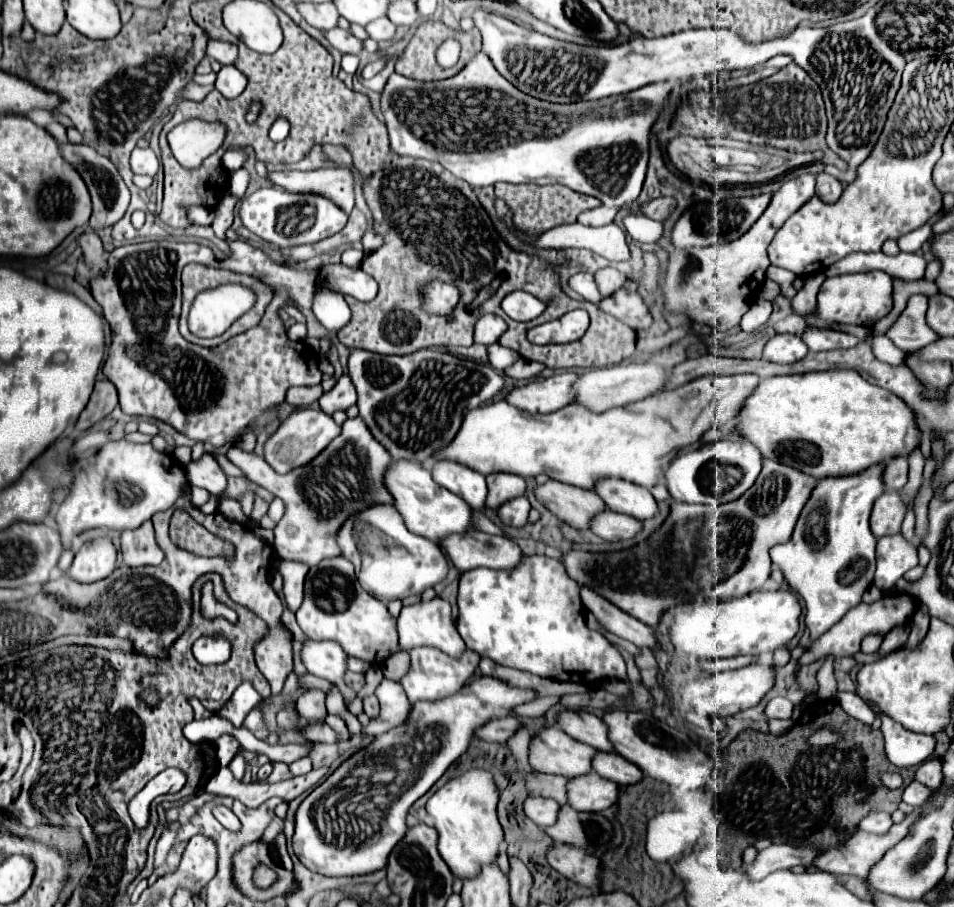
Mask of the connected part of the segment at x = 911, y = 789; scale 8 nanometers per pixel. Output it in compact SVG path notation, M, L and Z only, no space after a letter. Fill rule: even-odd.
M912 782L912 784L908 784L906 790L904 790L904 802L910 804L910 806L914 806L914 808L918 808L918 806L924 804L924 800L930 796L930 792L932 792L930 788L920 786L918 782Z

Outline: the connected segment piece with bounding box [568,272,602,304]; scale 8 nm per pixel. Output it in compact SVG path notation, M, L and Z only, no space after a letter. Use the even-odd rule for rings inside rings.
M578 272L578 274L570 276L568 286L570 286L576 294L580 294L584 300L590 300L590 302L594 302L594 304L602 300L602 296L600 296L600 292L598 292L598 288L596 288L596 282L594 282L594 276L592 276L592 274Z

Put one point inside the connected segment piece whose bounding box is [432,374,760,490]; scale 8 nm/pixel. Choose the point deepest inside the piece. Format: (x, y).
(575, 446)

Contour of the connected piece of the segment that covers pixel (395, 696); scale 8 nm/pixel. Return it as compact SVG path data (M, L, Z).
M384 678L374 694L380 702L380 716L376 720L370 720L368 726L364 726L364 734L378 736L408 722L412 704L404 696L404 688L398 682Z

